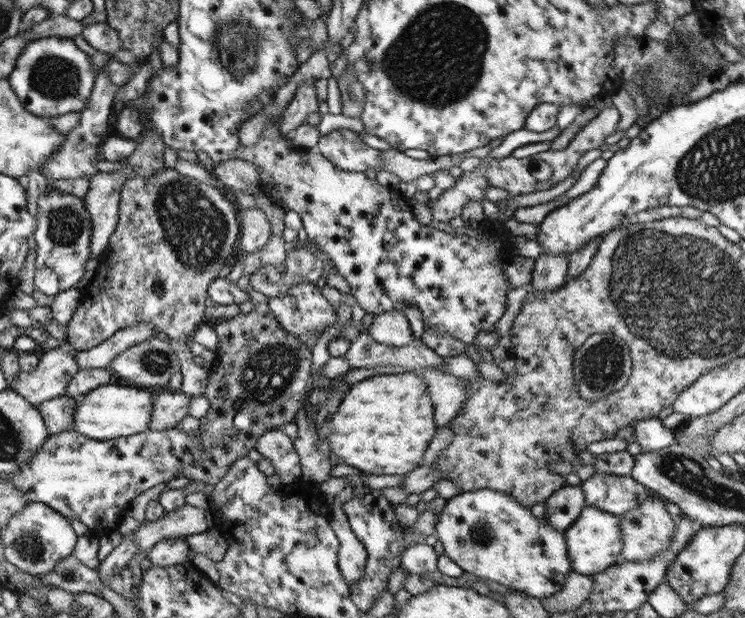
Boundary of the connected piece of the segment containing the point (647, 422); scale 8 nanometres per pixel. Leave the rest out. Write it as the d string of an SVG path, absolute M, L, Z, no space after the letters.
M656 417L633 421L628 426L631 428L631 436L639 444L641 451L657 452L676 443L671 429L665 428Z

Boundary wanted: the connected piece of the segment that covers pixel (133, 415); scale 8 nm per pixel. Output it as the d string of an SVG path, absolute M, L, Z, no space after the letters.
M109 384L95 387L83 395L82 402L74 408L72 430L87 439L112 440L132 436L148 429L151 420L153 393L139 386Z

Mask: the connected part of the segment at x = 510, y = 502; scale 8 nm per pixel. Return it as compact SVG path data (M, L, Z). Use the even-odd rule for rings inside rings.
M472 490L447 499L437 514L433 534L441 542L443 554L455 562L463 573L468 572L483 580L493 580L513 591L539 600L555 594L572 571L563 532L549 527L546 518L535 519L530 509L521 506L514 497L496 490Z

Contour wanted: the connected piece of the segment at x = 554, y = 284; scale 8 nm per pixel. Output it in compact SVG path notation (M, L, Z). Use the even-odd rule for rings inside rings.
M541 254L533 263L531 286L534 295L545 295L546 292L563 287L567 268L567 254Z

